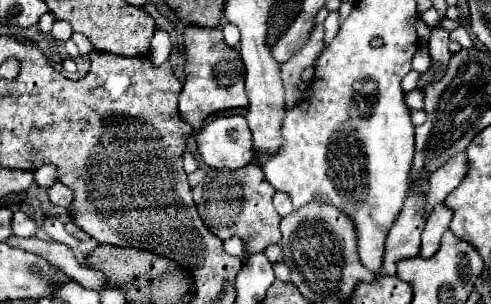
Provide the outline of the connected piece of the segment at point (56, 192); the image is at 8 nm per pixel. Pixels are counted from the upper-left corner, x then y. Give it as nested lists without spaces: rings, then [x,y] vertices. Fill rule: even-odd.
[[[55,182],[55,184],[49,188],[49,200],[51,200],[53,204],[57,204],[57,206],[67,208],[67,206],[71,204],[71,200],[73,200],[73,192],[71,192],[65,184]]]

